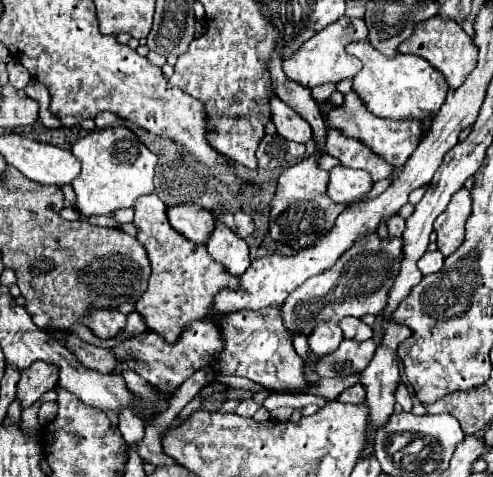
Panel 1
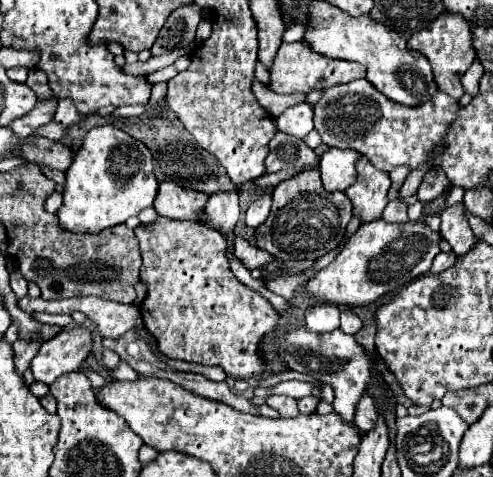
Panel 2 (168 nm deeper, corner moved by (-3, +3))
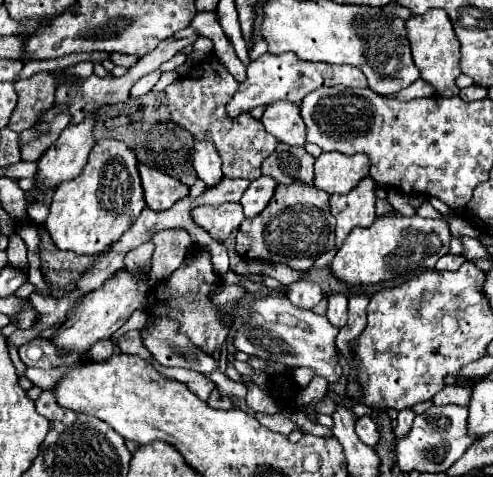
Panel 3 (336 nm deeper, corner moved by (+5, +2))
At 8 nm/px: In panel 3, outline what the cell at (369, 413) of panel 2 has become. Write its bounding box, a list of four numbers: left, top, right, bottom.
[356,416,378,446]

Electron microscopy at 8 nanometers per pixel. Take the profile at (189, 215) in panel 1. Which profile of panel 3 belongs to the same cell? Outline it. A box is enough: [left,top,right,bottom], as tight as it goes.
[140,164,188,212]

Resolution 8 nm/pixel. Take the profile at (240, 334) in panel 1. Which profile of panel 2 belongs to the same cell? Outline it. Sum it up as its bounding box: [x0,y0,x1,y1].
[136,217,280,379]

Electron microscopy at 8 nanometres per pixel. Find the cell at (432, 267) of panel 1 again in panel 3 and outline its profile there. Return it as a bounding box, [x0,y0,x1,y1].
[436,254,464,270]

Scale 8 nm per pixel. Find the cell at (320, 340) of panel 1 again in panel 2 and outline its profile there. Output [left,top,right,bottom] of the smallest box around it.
[306,303,340,333]

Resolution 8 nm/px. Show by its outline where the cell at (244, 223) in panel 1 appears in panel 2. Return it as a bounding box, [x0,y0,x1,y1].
[246,193,272,227]

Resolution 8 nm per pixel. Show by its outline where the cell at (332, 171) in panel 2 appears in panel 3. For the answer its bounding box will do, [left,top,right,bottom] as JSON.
[314,152,368,194]

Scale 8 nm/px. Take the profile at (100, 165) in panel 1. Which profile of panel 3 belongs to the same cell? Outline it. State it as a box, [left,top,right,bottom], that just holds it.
[44,140,144,254]

